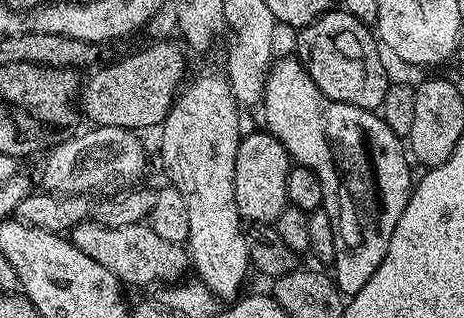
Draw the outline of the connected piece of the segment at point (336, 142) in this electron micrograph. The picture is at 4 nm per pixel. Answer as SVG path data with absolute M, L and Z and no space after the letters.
M292 55L282 58L281 61L280 58L273 60L268 76L264 78L263 109L264 121L268 124L265 125L267 132L273 133L282 143L282 147L286 147L289 158L296 165L306 167L314 171L314 175L318 175L324 200L322 209L330 215L334 231L334 280L337 289L344 295L362 291L362 287L370 283L370 275L378 271L382 259L386 259L390 235L394 235L394 227L398 227L398 219L402 219L402 211L414 185L414 177L408 174L409 158L401 138L397 137L394 131L390 131L390 127L386 127L379 112L359 109L350 103L338 103L322 95L314 79L310 79L307 68Z

